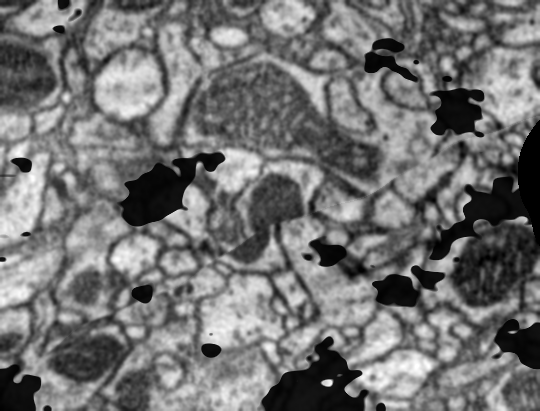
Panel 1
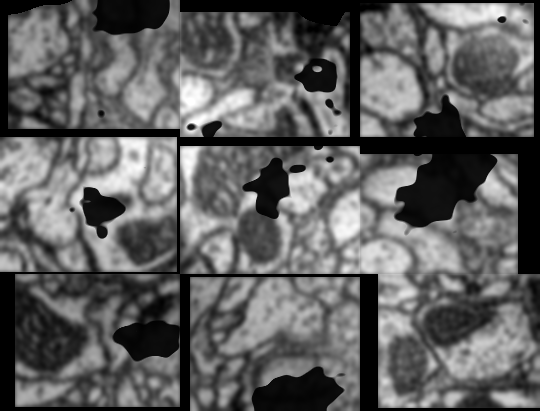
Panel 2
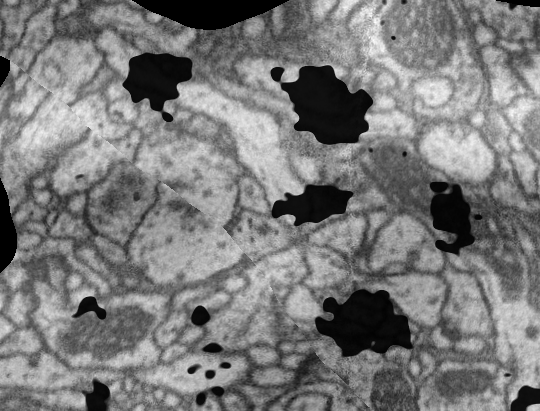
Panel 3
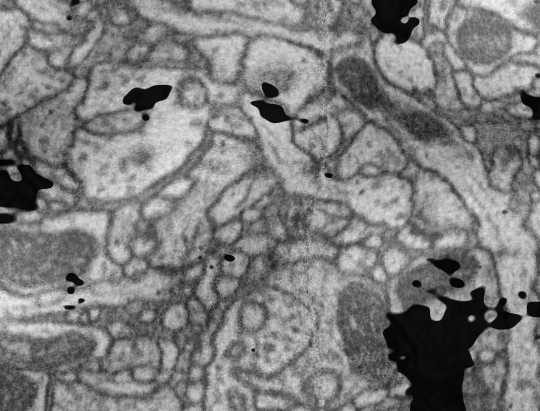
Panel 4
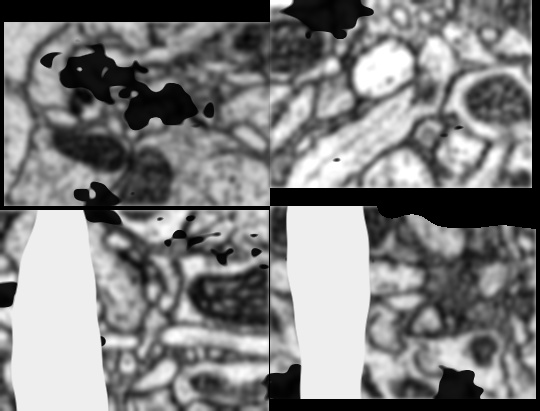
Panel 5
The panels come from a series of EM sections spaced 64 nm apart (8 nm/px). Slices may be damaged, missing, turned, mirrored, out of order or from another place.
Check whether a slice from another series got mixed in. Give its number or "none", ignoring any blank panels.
none

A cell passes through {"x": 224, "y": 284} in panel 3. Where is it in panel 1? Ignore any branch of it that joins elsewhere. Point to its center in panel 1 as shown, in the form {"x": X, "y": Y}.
{"x": 338, "y": 238}

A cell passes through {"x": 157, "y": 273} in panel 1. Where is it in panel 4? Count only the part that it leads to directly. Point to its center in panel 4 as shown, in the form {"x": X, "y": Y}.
{"x": 357, "y": 231}

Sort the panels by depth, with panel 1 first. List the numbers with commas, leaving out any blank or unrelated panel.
1, 2, 5, 4, 3

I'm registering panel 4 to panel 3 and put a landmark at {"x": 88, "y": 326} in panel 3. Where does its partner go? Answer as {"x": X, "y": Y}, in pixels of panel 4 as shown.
{"x": 37, "y": 251}

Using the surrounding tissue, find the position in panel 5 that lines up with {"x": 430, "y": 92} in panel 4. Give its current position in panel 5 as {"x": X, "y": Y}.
{"x": 348, "y": 99}

